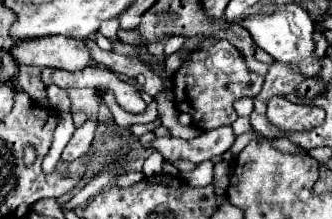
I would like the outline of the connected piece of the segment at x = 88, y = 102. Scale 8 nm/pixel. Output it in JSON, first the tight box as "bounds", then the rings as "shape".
{"bounds":[65,89,101,119],"shape":[[[65,89],[71,99],[71,113],[85,113],[87,119],[97,119],[97,109],[101,107],[101,93],[97,89]]]}

